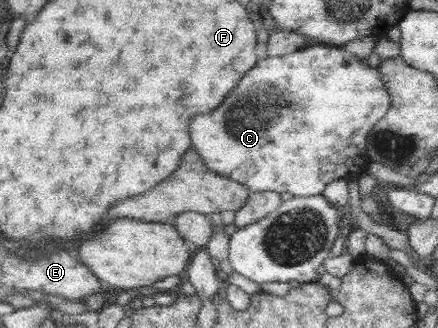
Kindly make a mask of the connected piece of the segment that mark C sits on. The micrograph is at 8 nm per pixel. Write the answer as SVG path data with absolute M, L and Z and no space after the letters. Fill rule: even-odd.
M311 43L306 46L305 50L298 49L286 55L268 56L258 60L258 64L238 82L238 86L224 98L224 102L216 110L212 110L208 114L192 116L192 120L188 124L188 134L192 138L193 149L202 158L204 166L208 170L216 172L218 176L224 176L224 178L244 184L252 192L272 190L280 193L290 192L292 197L316 196L322 194L324 187L336 179L358 180L362 174L366 173L366 168L370 164L368 148L366 148L366 134L370 132L372 126L384 118L388 107L390 107L390 96L382 84L380 72L377 68L372 68L366 58L356 58L354 54L346 52L340 46Z

